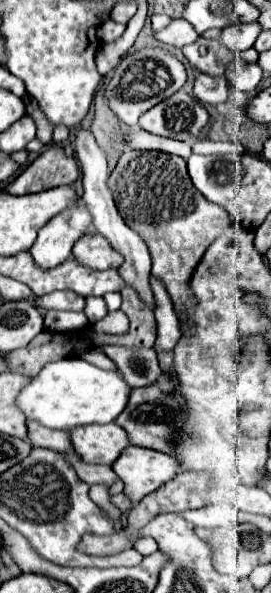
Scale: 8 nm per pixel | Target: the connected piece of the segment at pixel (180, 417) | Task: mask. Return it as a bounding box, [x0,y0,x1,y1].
[115,385,187,455]

